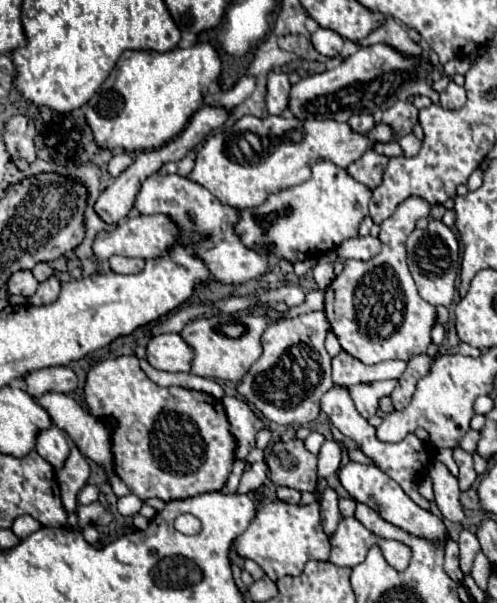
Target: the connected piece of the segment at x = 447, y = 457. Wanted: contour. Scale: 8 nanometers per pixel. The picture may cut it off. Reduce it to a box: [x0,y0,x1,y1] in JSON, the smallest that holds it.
[435,450,459,478]

